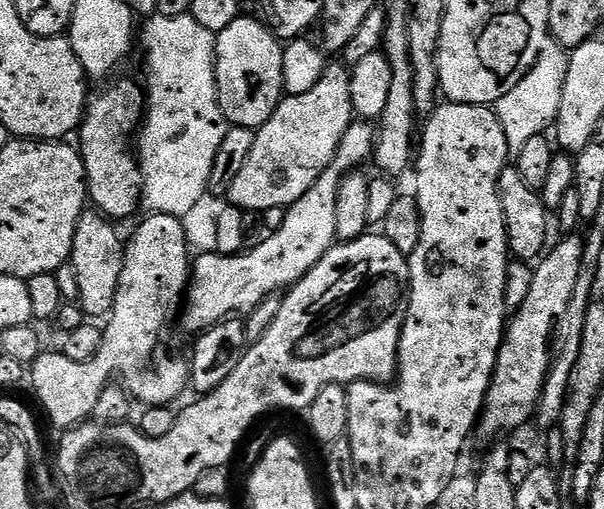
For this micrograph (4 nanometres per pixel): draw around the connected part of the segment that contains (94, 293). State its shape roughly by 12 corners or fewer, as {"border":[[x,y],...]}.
{"border":[[87,210],[70,261],[77,301],[99,320],[117,300],[125,261],[114,223]]}

